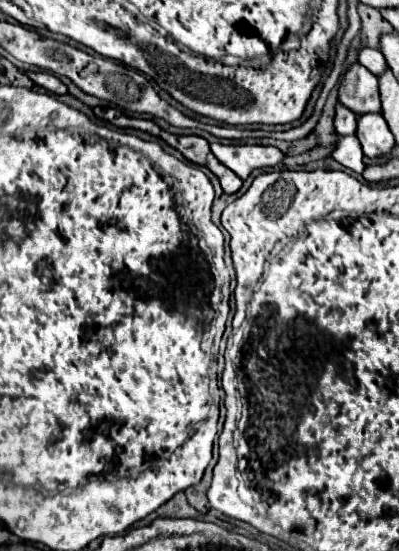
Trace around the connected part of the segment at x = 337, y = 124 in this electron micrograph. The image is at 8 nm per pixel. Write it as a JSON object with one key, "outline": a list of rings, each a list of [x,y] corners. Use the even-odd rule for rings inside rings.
{"outline":[[[336,106],[336,116],[334,116],[334,130],[342,136],[354,134],[356,132],[356,114],[348,110],[346,106]]]}

